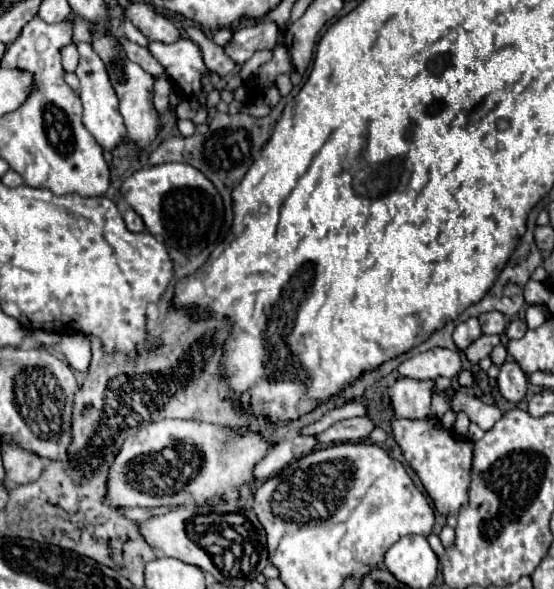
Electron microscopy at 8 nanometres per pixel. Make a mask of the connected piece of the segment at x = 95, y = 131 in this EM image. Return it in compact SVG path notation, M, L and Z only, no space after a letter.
M78 43L78 51L80 51L80 65L76 69L76 77L80 79L82 105L84 105L84 125L94 135L94 139L100 143L100 147L114 149L116 145L122 143L124 133L126 133L124 123L122 123L122 115L118 113L118 97L116 97L110 77L106 73L104 61L96 55L96 51L92 51L92 45Z

